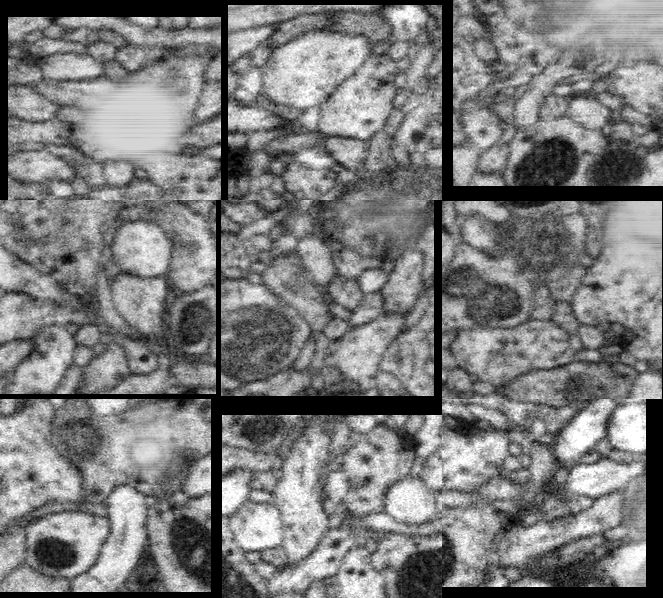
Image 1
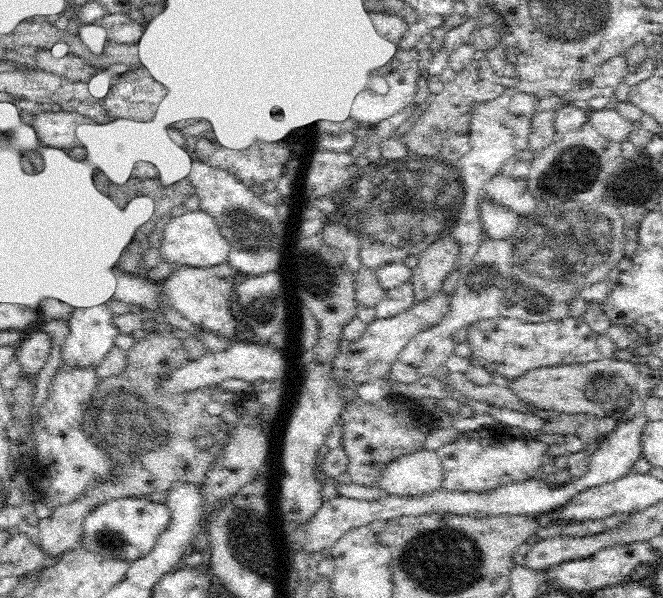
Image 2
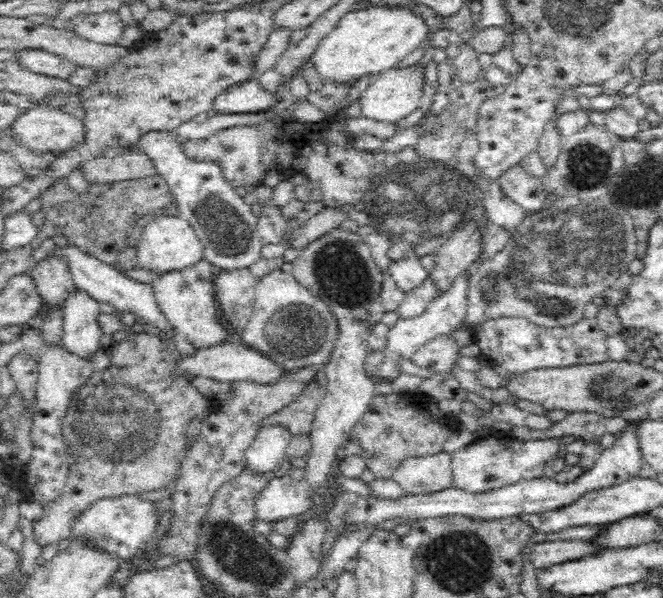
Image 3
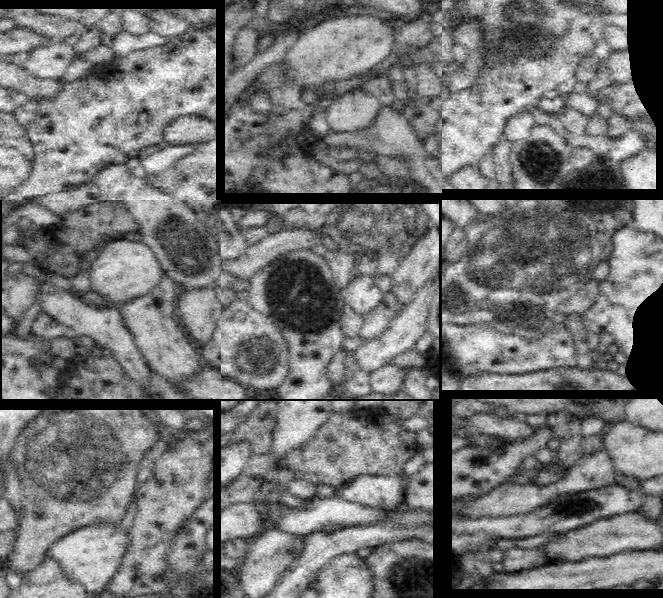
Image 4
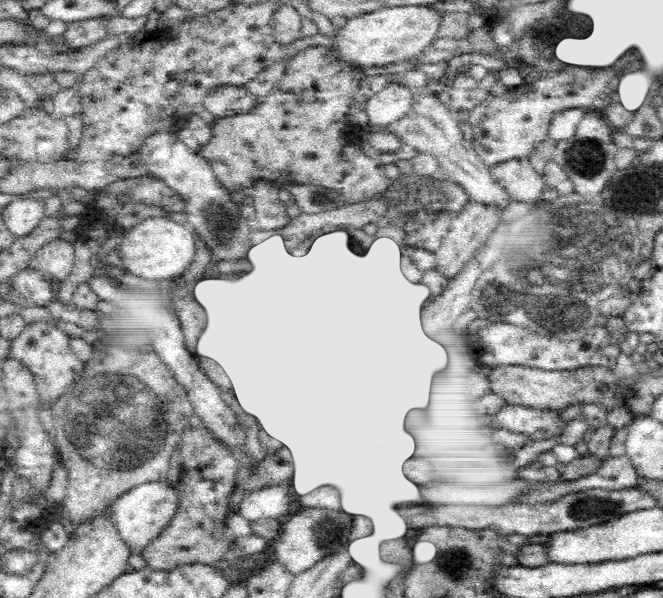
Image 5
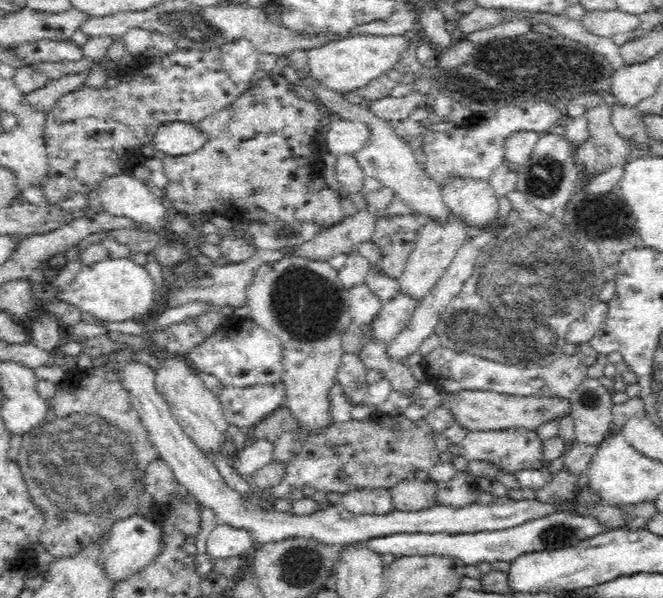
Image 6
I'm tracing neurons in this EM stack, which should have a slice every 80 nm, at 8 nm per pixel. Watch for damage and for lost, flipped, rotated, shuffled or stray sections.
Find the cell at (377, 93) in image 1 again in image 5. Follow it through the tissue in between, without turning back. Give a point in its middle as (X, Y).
(394, 101)

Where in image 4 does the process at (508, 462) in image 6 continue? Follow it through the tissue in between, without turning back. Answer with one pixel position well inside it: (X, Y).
(482, 424)

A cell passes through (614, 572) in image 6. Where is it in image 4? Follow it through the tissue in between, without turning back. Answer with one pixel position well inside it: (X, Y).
(617, 534)

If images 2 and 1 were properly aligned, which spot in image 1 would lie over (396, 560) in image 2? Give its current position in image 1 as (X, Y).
(393, 585)

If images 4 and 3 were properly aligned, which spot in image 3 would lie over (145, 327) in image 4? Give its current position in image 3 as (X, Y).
(181, 304)

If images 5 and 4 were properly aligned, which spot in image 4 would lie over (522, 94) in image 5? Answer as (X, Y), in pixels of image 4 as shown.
(473, 98)

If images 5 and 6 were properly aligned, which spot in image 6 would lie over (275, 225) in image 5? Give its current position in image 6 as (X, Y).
(236, 260)

